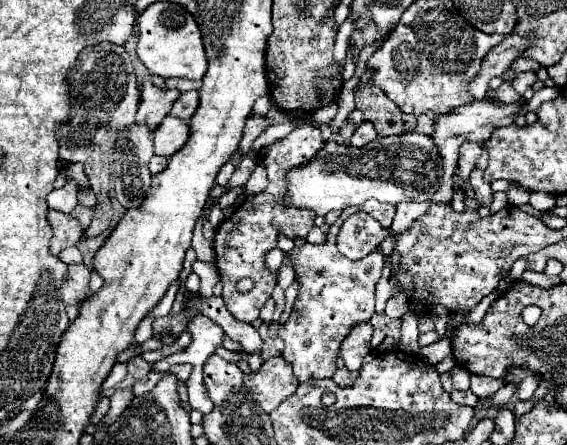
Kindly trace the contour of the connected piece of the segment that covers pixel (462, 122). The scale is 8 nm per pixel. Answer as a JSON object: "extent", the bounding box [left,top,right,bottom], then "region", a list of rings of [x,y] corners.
{"extent":[430,100,528,202],"region":[[[480,100],[480,102],[470,102],[470,104],[464,104],[460,108],[456,108],[454,112],[448,112],[448,114],[442,114],[436,122],[434,122],[434,132],[430,134],[432,142],[436,142],[436,148],[442,156],[442,168],[446,170],[446,176],[442,180],[442,188],[434,194],[434,202],[452,202],[452,176],[454,176],[454,170],[456,170],[456,160],[458,160],[458,148],[464,140],[472,140],[472,142],[484,142],[490,138],[492,130],[498,128],[498,126],[510,126],[514,122],[514,118],[518,114],[526,114],[526,106],[528,102],[520,100],[520,102],[514,102],[514,104],[504,104],[504,102],[490,102],[490,100]]]}

